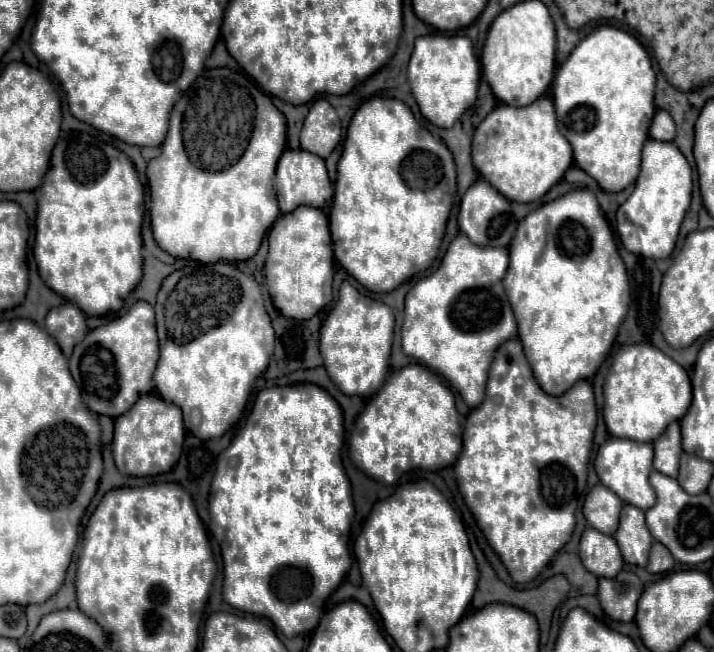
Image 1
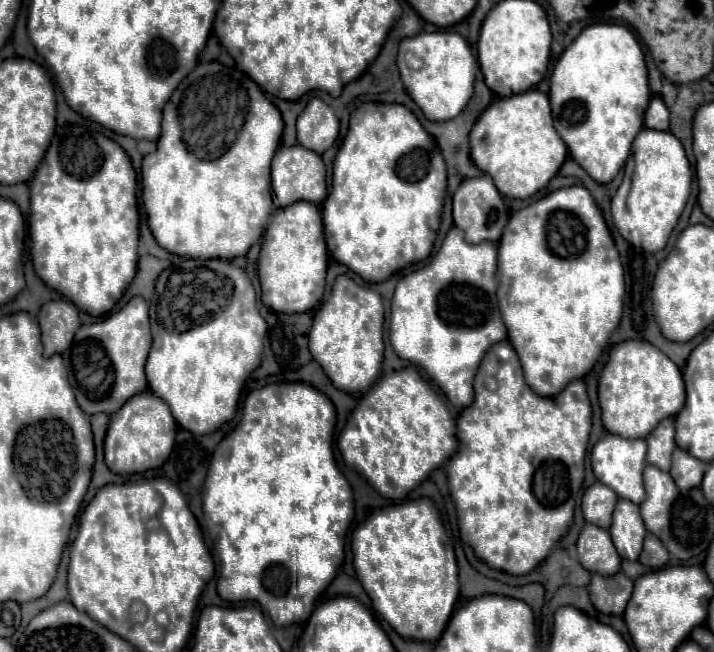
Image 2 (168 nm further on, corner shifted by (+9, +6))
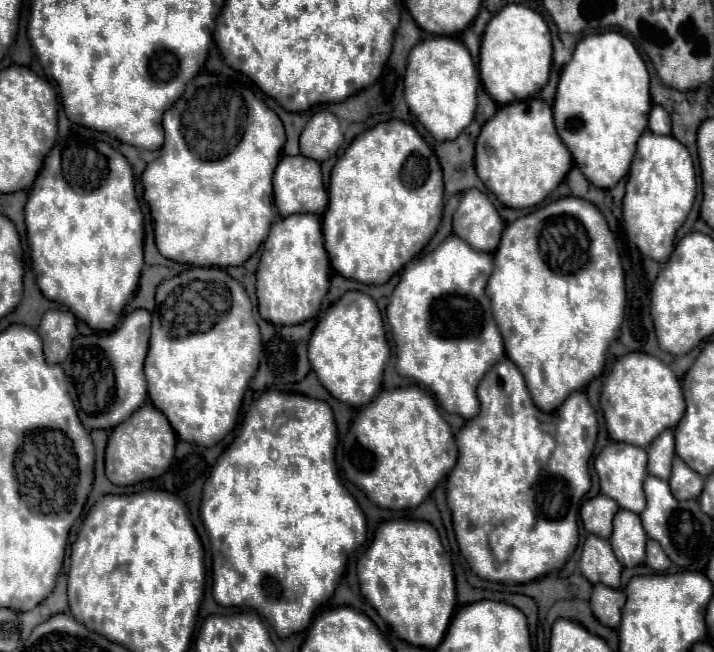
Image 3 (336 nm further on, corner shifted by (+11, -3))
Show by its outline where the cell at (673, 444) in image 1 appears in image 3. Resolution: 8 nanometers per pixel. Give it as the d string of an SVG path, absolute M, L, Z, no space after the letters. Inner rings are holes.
M664 430L650 446L648 446L648 474L658 476L662 480L670 478L670 464L674 458L674 432Z

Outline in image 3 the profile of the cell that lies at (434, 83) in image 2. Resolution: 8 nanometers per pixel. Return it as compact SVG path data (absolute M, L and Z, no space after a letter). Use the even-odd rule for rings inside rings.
M446 36L418 42L408 54L404 76L404 98L410 112L436 140L454 140L474 118L478 72L468 48Z

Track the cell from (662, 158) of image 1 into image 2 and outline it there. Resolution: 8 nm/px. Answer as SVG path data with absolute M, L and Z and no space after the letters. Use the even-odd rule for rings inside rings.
M642 129L624 167L624 181L612 199L612 221L620 235L648 253L662 251L690 197L692 171L686 151L670 131Z

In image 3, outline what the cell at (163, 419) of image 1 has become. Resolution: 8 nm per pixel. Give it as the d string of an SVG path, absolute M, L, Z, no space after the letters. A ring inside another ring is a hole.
M152 404L138 408L128 420L112 428L106 446L106 478L112 484L128 486L140 480L152 480L162 476L174 459L176 434L166 416Z

